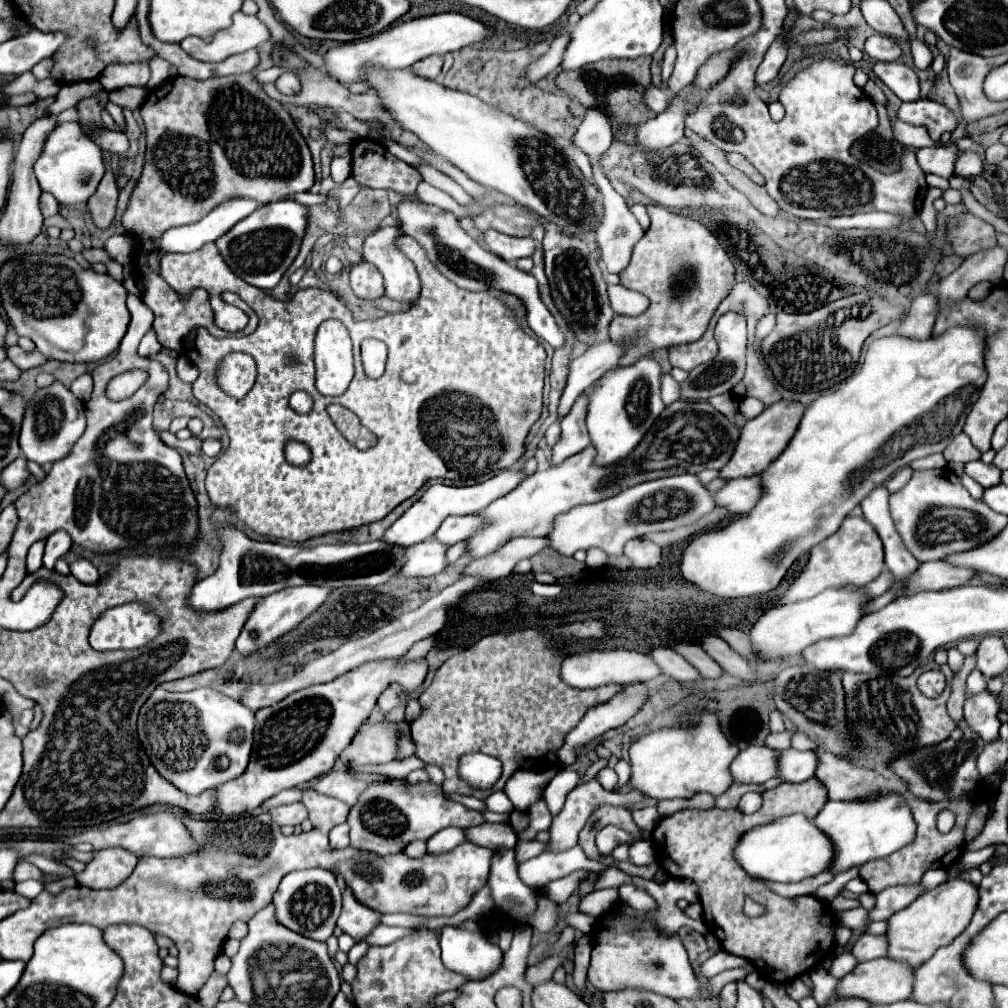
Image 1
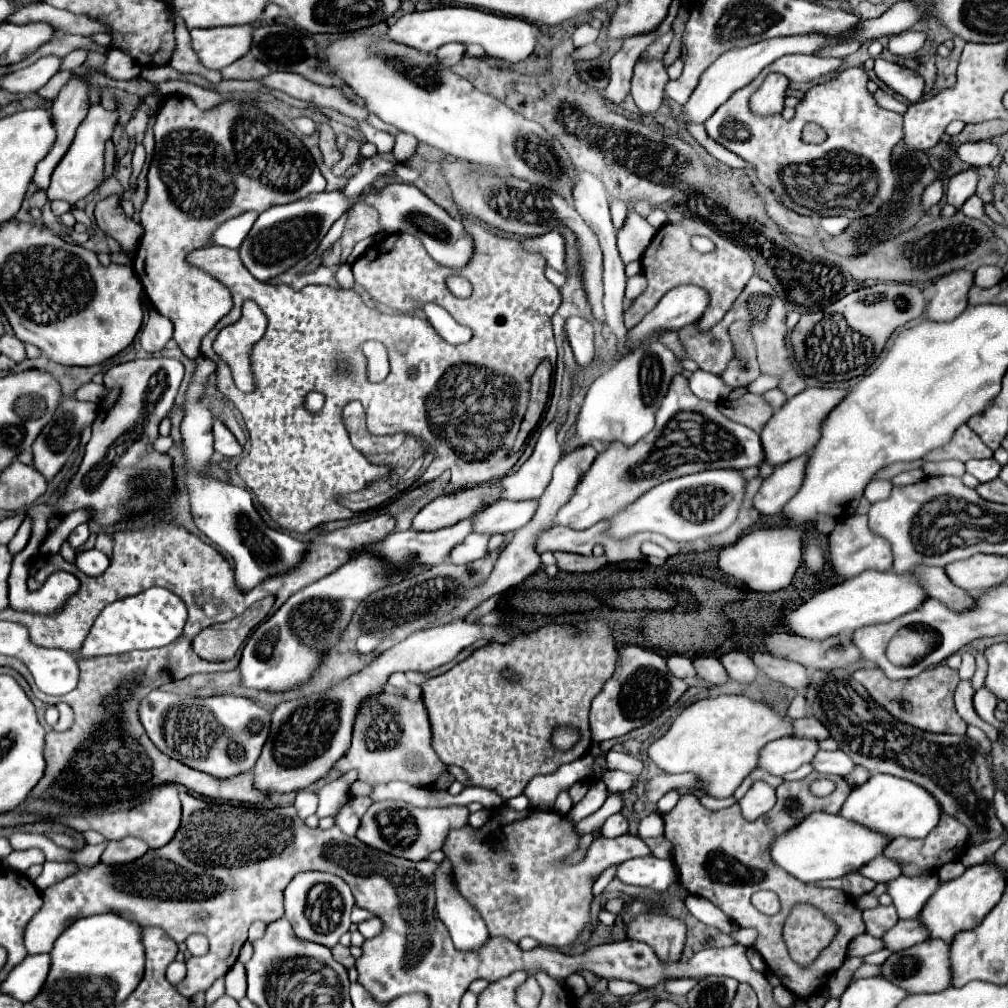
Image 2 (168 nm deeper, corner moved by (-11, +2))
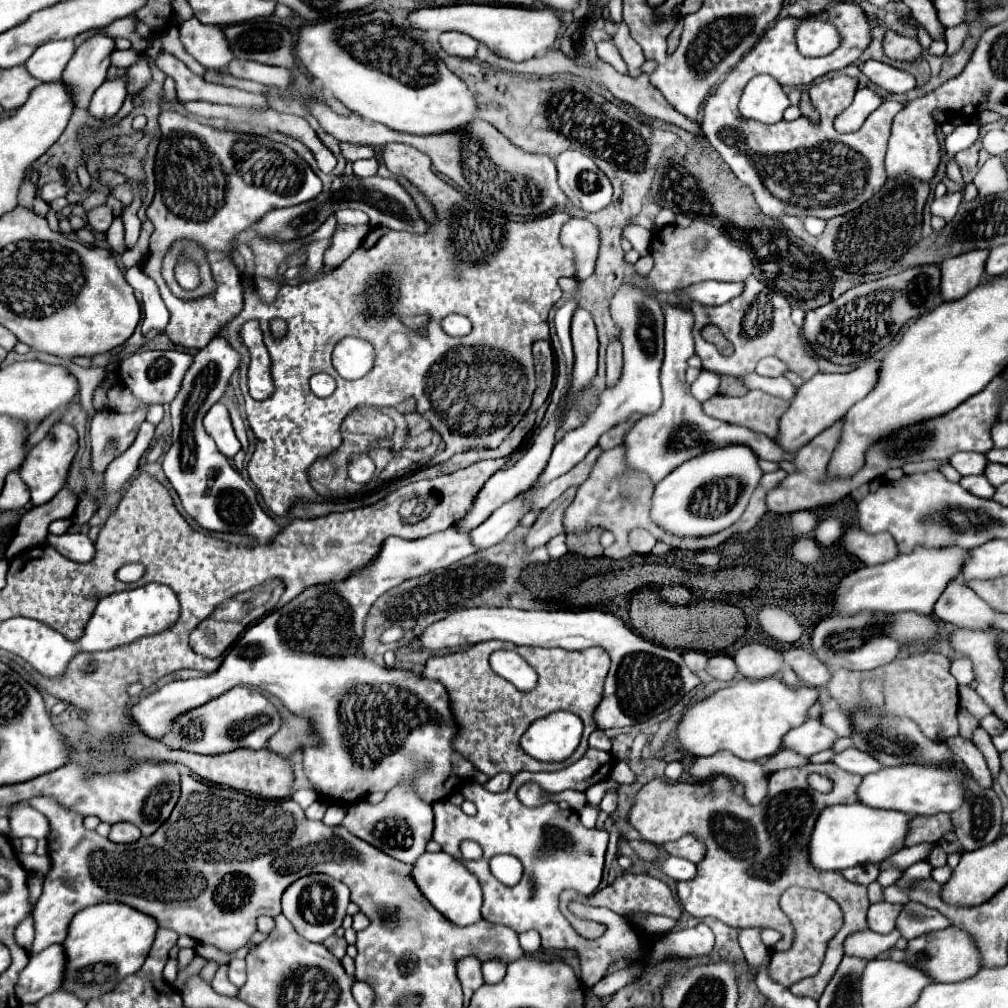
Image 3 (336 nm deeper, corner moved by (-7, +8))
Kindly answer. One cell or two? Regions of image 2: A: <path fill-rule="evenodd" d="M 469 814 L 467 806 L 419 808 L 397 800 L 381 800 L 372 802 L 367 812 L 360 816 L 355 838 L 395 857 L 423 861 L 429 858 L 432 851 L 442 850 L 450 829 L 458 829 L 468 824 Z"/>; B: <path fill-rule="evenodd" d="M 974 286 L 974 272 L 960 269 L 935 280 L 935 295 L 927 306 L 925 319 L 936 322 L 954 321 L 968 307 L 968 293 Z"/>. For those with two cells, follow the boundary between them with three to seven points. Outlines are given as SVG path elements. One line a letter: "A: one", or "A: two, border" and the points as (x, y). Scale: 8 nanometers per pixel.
A: one
B: one

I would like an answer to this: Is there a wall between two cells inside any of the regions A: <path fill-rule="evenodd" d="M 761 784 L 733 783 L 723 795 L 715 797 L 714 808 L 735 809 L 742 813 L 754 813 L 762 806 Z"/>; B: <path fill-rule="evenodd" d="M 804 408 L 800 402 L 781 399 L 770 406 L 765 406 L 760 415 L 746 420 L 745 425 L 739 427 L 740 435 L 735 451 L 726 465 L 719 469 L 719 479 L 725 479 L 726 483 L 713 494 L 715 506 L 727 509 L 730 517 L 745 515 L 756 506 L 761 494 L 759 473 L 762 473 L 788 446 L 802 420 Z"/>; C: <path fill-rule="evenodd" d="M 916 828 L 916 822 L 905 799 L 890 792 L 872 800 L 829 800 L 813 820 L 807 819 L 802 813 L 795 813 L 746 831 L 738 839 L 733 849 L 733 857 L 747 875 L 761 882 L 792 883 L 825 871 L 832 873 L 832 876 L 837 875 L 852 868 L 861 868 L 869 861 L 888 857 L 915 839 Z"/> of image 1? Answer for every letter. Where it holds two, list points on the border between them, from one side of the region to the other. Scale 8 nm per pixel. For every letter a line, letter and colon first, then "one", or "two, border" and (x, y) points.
A: two, border (760, 794), (756, 791), (746, 792), (739, 799), (737, 807)
B: two, border (758, 476), (741, 476), (730, 478), (726, 481)
C: two, border (813, 820), (813, 824), (825, 834), (832, 845), (832, 862), (826, 870)

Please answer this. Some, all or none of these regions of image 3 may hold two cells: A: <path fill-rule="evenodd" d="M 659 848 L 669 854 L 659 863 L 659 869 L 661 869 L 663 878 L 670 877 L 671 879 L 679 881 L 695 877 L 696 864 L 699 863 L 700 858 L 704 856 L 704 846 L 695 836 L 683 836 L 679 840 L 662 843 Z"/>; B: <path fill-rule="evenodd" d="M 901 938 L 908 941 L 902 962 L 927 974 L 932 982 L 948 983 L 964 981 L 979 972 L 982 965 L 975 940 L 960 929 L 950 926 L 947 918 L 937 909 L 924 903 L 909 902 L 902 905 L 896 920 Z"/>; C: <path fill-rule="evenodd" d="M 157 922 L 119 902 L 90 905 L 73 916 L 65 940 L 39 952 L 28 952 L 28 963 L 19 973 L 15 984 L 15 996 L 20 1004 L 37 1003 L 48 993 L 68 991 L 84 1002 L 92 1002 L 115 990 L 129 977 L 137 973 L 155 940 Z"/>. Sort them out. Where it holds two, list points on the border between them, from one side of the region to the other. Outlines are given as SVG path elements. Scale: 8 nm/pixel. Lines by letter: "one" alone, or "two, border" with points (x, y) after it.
A: two, border (669, 855), (687, 858), (696, 863)
B: two, border (950, 926), (920, 934), (908, 941)
C: two, border (59, 945), (62, 947), (63, 952), (63, 972), (59, 982), (60, 989)

